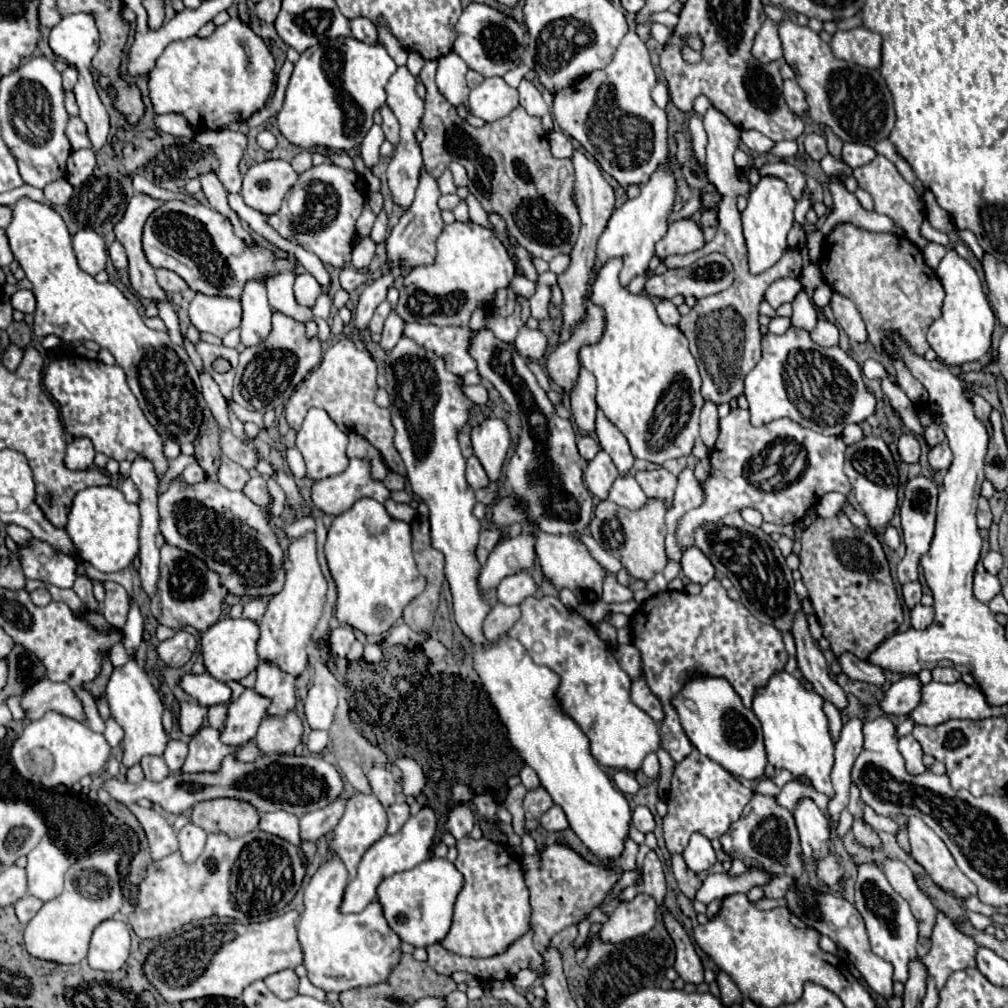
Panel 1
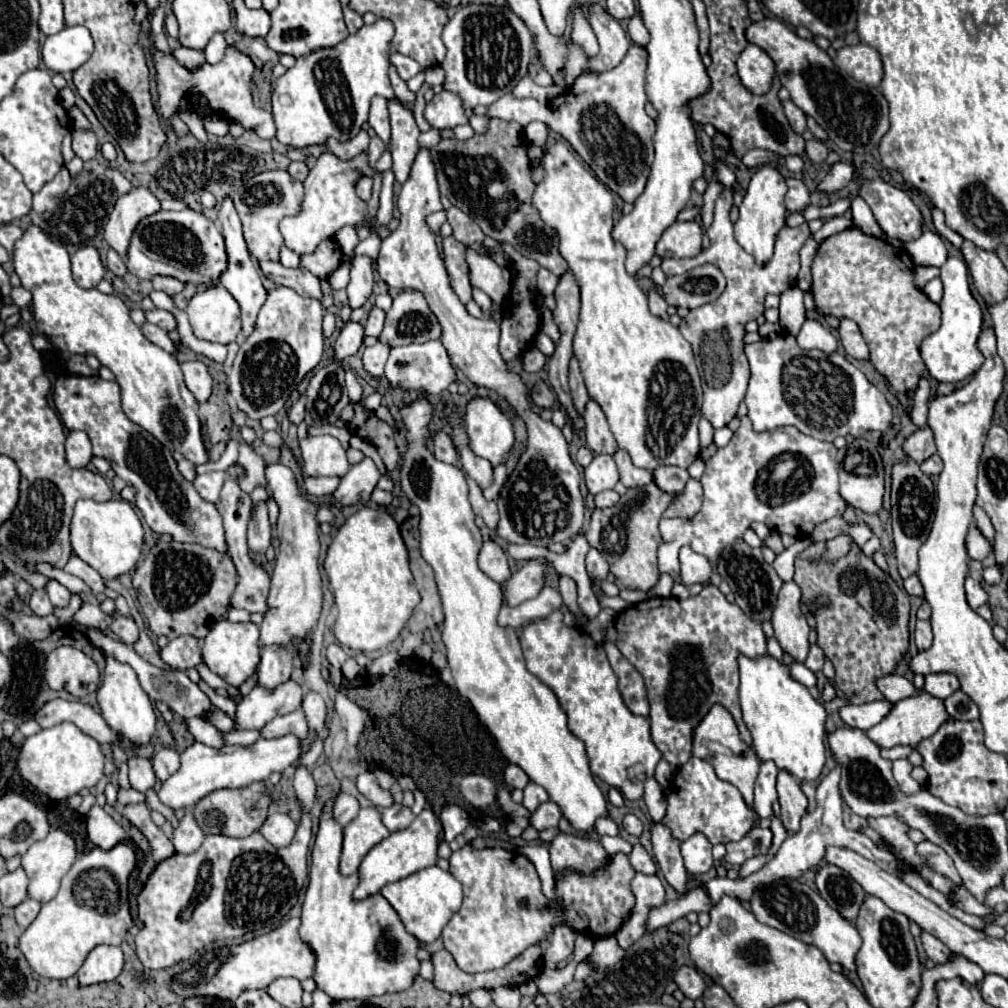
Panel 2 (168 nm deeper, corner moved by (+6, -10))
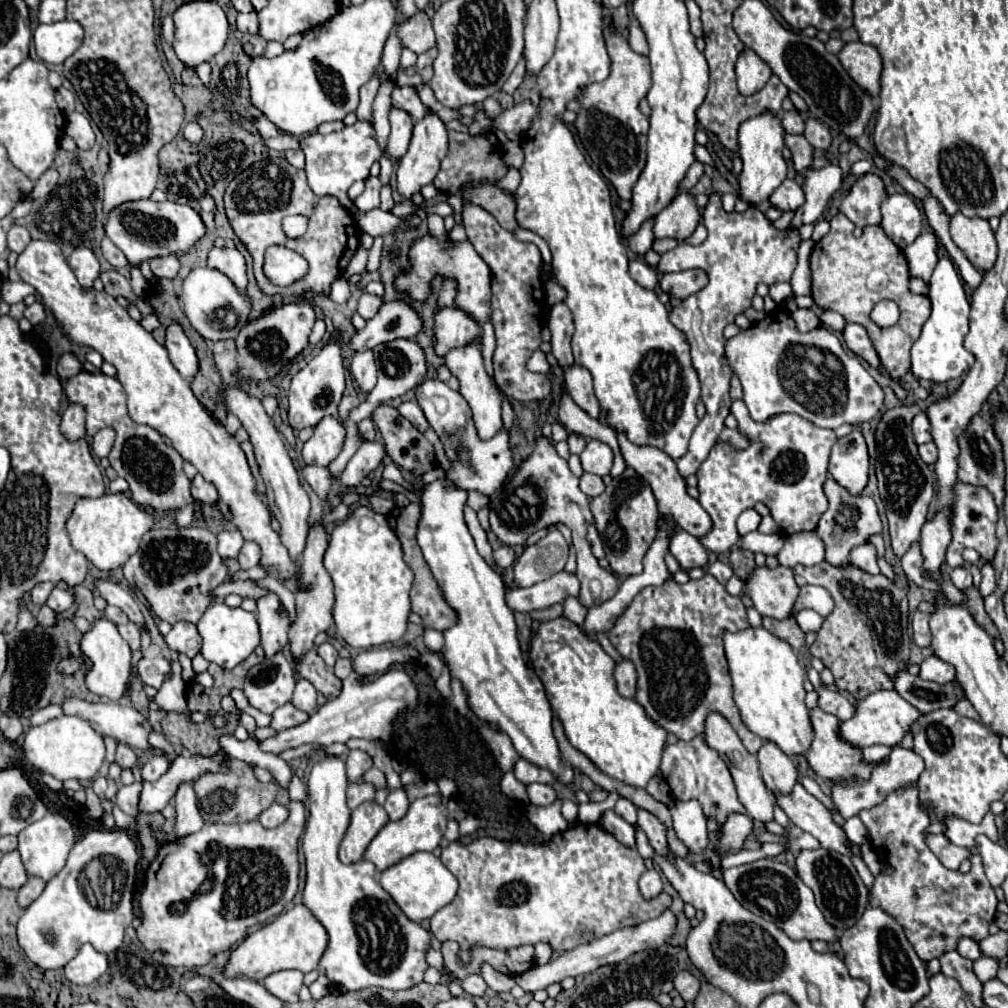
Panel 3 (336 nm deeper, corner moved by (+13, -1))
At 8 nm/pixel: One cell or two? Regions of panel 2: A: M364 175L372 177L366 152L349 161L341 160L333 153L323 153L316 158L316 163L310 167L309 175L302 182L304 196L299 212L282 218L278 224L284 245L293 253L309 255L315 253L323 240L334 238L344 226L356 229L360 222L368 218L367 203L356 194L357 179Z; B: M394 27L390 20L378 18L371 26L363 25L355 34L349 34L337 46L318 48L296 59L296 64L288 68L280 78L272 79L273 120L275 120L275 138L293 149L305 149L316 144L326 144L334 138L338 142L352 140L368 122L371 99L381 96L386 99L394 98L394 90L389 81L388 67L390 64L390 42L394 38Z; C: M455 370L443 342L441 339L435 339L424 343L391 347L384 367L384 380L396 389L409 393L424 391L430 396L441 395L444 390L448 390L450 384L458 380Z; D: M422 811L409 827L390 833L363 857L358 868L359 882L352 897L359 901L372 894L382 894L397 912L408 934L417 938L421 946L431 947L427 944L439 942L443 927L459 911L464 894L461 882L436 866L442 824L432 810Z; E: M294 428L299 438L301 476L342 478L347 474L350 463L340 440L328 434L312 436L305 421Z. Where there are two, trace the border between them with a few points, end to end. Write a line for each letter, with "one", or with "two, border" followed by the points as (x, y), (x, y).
A: one
B: one
C: one
D: two, border (435, 865), (428, 865), (401, 879), (390, 881), (380, 892)
E: one

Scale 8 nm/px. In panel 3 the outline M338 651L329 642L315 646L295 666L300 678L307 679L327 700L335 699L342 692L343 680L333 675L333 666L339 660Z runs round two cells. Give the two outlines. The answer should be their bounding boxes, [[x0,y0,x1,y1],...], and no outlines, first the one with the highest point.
[[315,642,339,668],[295,648,343,700]]

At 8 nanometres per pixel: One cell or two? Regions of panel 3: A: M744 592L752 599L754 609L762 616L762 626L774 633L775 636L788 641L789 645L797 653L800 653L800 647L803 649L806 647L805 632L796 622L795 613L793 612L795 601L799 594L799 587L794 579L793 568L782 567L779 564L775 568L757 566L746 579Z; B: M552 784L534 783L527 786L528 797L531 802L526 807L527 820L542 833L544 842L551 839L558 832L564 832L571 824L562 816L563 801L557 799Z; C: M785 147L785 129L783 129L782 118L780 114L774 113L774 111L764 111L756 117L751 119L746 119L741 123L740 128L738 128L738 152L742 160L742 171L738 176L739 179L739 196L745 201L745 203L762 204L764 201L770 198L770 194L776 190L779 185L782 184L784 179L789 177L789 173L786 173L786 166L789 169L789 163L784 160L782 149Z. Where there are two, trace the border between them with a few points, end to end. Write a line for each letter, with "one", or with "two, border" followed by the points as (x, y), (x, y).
A: two, border (793, 613), (786, 618), (780, 619), (772, 616), (762, 616)
B: two, border (556, 797), (550, 804), (531, 804)
C: one

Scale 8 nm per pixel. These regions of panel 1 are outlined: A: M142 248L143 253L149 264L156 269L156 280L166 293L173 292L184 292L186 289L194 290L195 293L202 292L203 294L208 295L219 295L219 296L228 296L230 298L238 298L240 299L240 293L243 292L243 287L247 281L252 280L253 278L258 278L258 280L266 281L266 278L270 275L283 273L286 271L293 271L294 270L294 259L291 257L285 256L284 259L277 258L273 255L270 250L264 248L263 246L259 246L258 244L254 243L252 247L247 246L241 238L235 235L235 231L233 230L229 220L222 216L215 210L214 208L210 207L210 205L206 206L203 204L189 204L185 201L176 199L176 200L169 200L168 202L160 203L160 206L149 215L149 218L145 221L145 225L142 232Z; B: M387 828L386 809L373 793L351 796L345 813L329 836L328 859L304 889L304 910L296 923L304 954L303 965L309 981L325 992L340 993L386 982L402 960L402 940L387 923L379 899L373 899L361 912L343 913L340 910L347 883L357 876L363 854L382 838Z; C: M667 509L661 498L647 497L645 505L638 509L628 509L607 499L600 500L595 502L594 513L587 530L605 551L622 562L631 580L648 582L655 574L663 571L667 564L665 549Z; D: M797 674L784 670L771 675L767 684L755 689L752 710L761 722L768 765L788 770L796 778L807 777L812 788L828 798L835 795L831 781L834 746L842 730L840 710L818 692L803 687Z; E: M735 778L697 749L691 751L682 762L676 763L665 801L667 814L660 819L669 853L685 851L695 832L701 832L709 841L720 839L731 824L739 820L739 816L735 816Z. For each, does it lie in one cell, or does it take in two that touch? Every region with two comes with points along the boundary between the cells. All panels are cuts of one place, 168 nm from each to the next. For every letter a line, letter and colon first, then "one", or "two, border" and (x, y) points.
A: two, border (156, 269), (171, 269), (184, 281), (188, 288)
B: two, border (329, 855), (335, 853), (339, 857), (350, 878)
C: one
D: two, border (826, 701), (823, 705), (823, 711), (827, 719), (829, 733), (835, 741)
E: one

